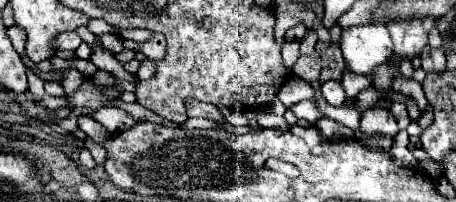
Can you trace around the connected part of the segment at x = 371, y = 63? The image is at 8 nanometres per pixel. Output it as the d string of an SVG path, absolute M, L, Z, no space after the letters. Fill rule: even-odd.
M383 24L343 28L341 52L351 72L371 76L391 56L391 36Z

